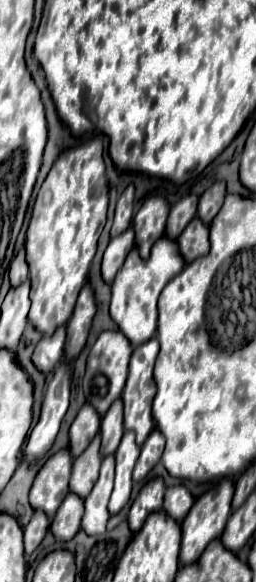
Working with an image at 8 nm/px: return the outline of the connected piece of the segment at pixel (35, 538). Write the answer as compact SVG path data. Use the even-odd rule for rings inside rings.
M37 509L31 517L31 521L25 525L25 535L23 535L23 543L25 543L25 553L33 553L37 549L37 545L43 541L45 533L49 529L49 519L45 513L41 513L41 509Z

